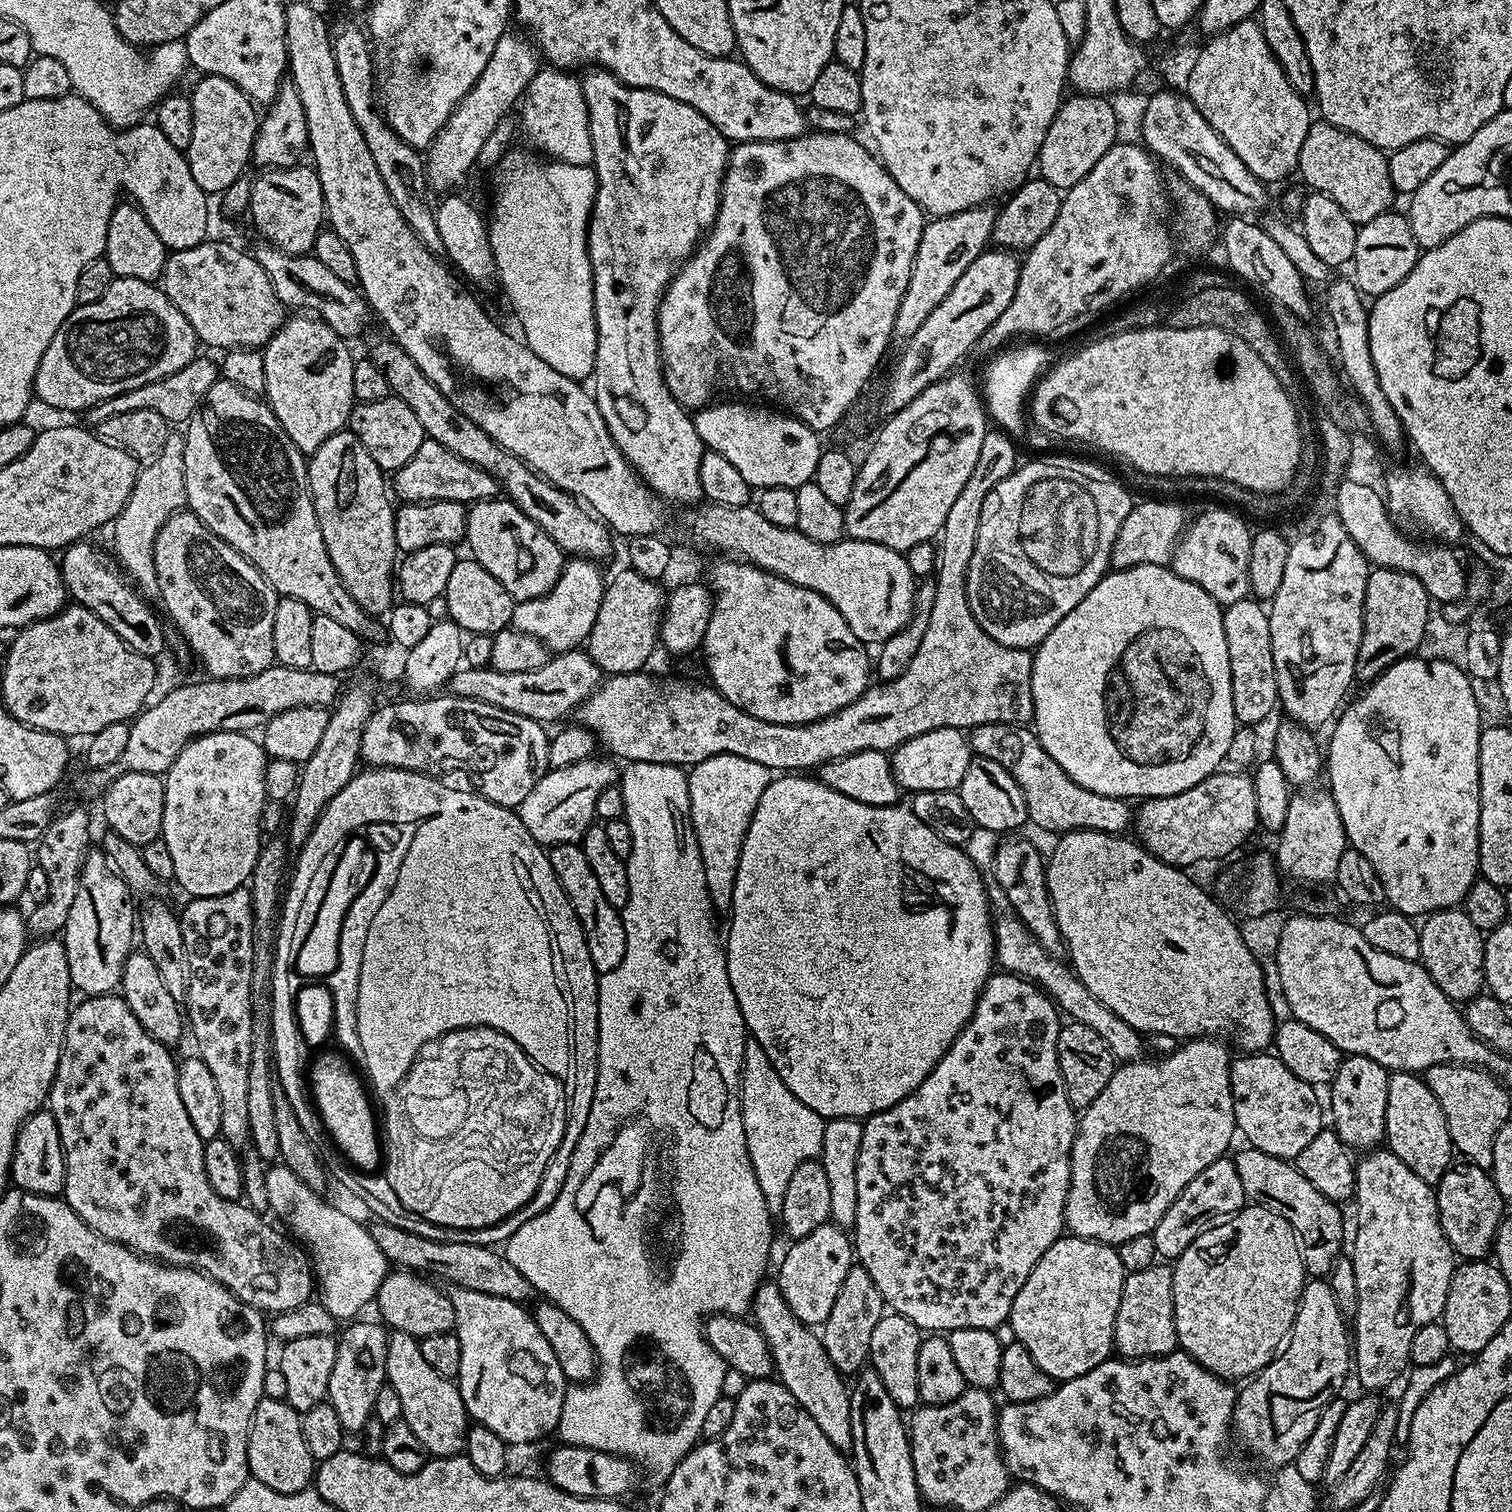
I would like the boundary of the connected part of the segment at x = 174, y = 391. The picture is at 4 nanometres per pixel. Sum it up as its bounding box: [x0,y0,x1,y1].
[87,358,218,426]

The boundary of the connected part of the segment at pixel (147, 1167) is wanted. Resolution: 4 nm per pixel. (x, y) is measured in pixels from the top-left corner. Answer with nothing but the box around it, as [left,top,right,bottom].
[46,994,313,1314]

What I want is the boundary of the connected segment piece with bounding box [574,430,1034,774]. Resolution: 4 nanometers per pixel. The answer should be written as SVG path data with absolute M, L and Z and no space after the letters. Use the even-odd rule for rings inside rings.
M989 430L986 438L982 438L982 450L978 453L974 474L966 481L966 486L962 486L962 494L958 494L954 506L950 506L938 537L934 606L931 607L926 634L906 670L893 680L873 683L859 698L850 702L850 706L821 720L809 724L779 724L762 722L762 718L754 718L754 714L738 710L734 702L711 686L699 688L684 680L659 680L656 676L647 676L647 671L641 670L621 676L608 676L599 688L580 703L574 713L575 719L583 728L594 733L599 747L603 751L605 748L613 752L617 761L691 766L706 762L706 758L714 758L718 754L738 754L738 758L750 758L750 762L759 762L776 774L819 770L826 762L834 762L834 758L846 758L848 754L858 754L862 750L891 753L898 746L910 742L910 738L918 738L918 734L939 728L971 730L983 724L1027 725L1034 710L1034 698L1030 690L1032 652L1026 648L1011 648L1002 646L1002 642L994 642L994 638L990 638L990 634L978 626L970 610L966 590L970 558L974 558L974 542L978 542L982 502L986 502L986 494L990 494L990 490L994 490L994 486L998 486L998 482L1002 482L1002 478L1009 476L1018 466L1016 444L1013 437L999 430Z

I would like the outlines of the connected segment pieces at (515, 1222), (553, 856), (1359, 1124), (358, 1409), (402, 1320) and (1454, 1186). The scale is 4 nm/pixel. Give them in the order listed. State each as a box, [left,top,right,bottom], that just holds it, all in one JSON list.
[[398,1120,584,1245],[547,844,626,974],[1332,1055,1389,1150],[327,1319,390,1433],[374,1270,456,1338],[1434,1162,1506,1261]]

